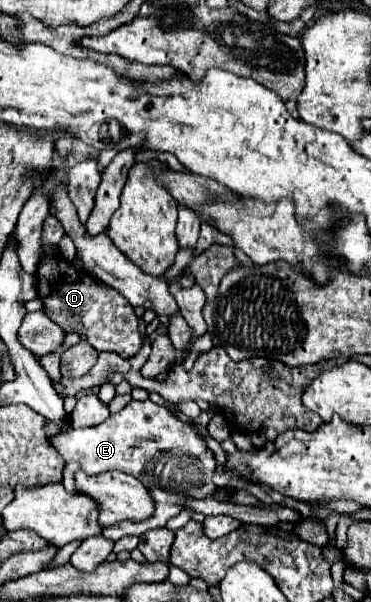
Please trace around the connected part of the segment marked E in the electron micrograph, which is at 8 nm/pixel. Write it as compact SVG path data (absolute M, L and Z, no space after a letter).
M129 401L121 411L109 415L109 419L105 423L99 423L95 427L87 427L87 429L69 429L65 433L55 435L53 439L53 447L59 451L59 455L69 463L75 461L79 463L79 467L87 473L87 475L99 475L103 471L123 471L127 475L133 475L135 479L139 479L155 499L157 505L157 513L155 519L149 519L147 523L117 523L115 527L107 527L103 531L105 537L117 541L125 535L143 535L149 529L155 527L163 527L171 517L179 515L179 511L185 509L185 503L191 499L205 499L209 495L215 493L215 483L211 483L211 477L215 473L215 455L203 447L199 453L191 453L191 441L201 441L189 427L181 427L179 419L171 415L171 411L167 411L167 407L155 405L153 401Z

